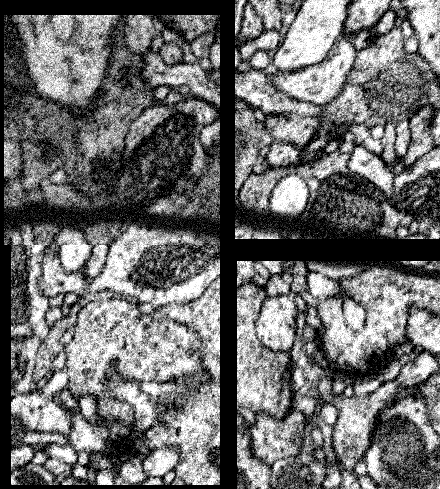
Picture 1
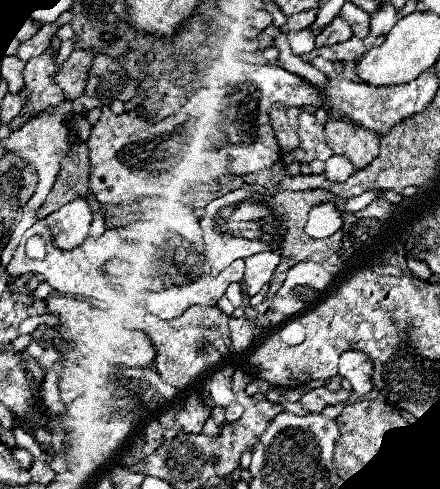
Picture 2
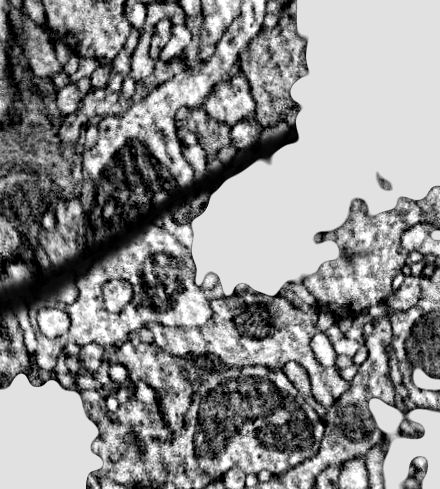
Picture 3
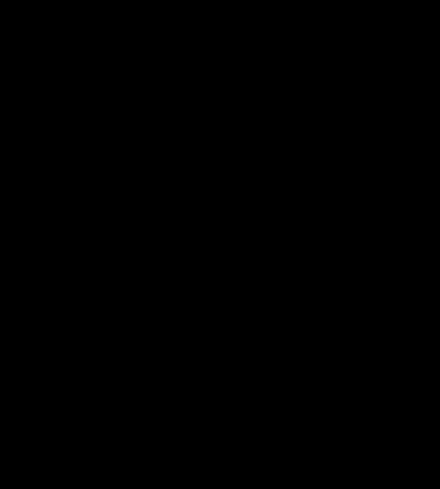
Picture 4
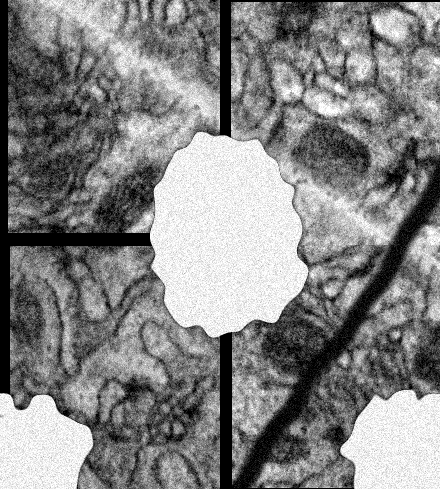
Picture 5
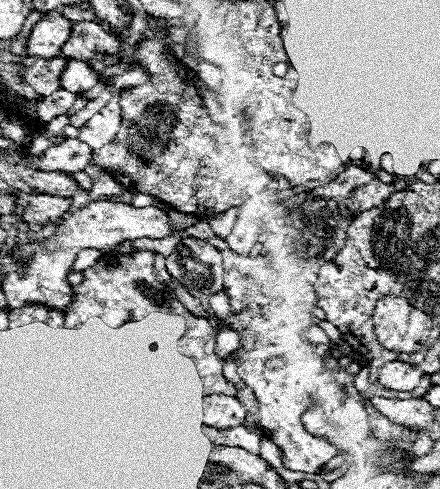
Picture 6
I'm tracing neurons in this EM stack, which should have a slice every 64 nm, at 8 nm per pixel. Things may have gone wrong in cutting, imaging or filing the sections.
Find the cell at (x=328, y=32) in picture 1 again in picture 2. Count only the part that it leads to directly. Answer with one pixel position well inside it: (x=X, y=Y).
(x=416, y=43)

